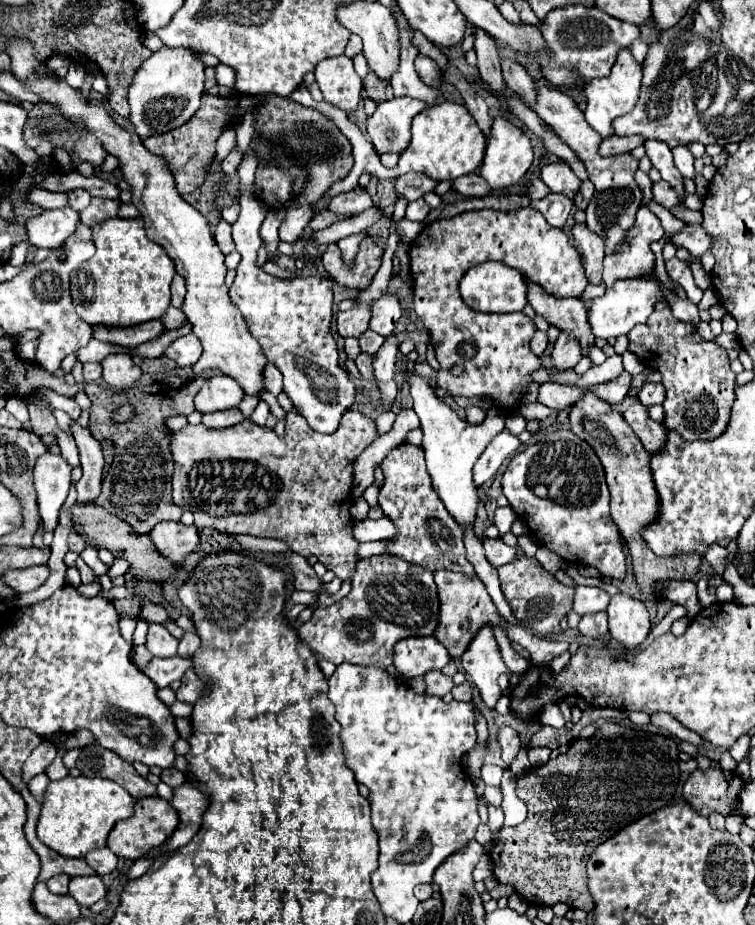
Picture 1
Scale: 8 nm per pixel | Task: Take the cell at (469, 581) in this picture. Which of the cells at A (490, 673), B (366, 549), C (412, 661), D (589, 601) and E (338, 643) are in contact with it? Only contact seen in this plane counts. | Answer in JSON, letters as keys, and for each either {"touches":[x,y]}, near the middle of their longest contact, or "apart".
{"A":{"touches":[473,638]},"B":"apart","C":{"touches":[443,646]},"D":"apart","E":{"touches":[439,602]}}

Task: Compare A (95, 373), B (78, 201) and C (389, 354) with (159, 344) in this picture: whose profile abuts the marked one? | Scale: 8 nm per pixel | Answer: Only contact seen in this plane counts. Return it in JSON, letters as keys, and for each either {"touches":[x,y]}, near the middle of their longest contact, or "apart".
{"A":"apart","B":"apart","C":"apart"}

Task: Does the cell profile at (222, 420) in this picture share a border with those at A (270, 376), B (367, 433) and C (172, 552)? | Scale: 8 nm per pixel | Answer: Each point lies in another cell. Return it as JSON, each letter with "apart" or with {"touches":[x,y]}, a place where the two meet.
{"A":"apart","B":{"touches":[223,427]},"C":"apart"}

